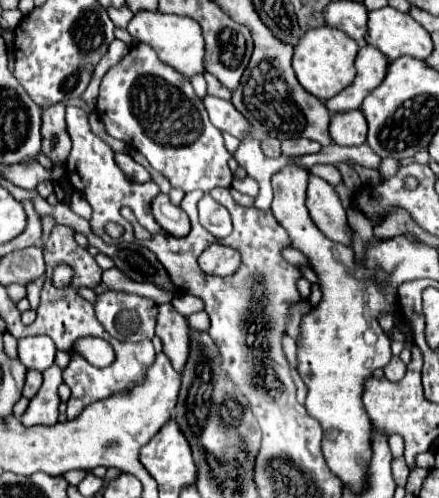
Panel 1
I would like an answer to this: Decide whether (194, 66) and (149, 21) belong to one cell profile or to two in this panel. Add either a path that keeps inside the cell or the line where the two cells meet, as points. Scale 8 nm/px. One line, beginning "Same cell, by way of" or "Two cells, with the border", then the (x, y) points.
Same cell, by way of (169, 46)

